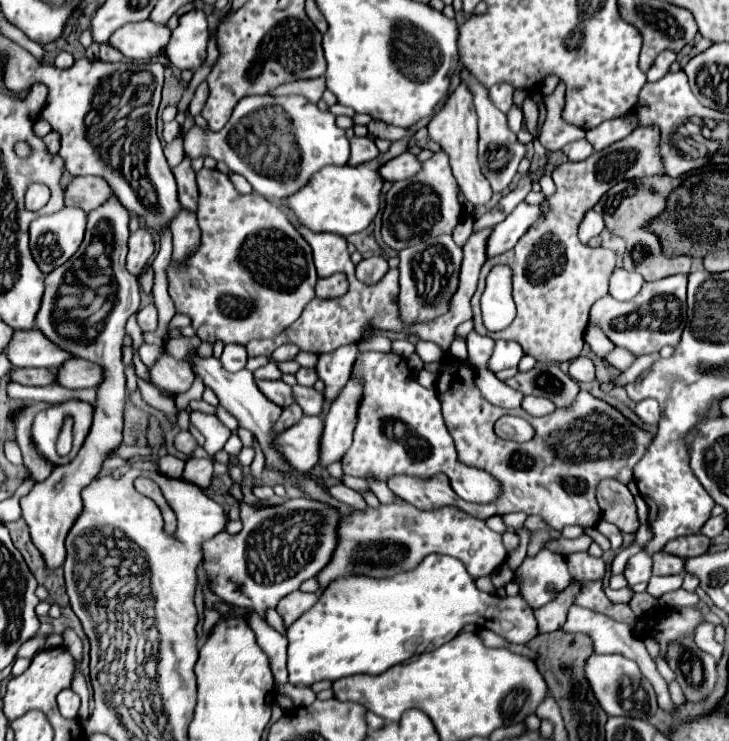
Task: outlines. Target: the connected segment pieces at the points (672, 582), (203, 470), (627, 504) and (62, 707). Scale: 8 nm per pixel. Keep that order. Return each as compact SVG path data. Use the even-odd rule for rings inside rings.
M684 575L671 576L652 576L648 582L647 592L653 598L661 598L667 592L673 592L677 588L681 588L684 580Z
M189 458L183 470L183 478L201 488L209 488L213 478L213 458Z
M603 480L597 488L597 502L603 512L603 520L615 524L625 534L635 534L639 528L635 500L627 486L617 480Z
M66 688L59 693L57 704L59 704L59 712L65 718L77 718L79 716L81 700L79 700L79 696L71 688Z

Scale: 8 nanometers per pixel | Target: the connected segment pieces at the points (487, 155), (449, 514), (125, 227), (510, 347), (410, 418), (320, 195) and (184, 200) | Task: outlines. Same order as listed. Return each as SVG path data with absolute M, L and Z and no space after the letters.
M467 68L461 72L461 80L469 82L469 86L473 88L473 96L475 96L473 102L475 102L477 116L479 116L479 152L477 152L477 158L479 158L481 172L483 172L483 176L489 180L491 188L493 188L493 190L497 188L495 192L501 192L501 190L505 190L505 188L511 184L511 180L515 178L517 166L519 166L519 162L521 162L521 160L525 158L525 154L527 154L527 146L521 144L521 142L517 140L517 134L509 130L509 126L507 126L507 116L505 116L503 112L497 112L497 108L495 108L495 106L491 104L491 100L487 98L487 90L477 82L477 78L473 78L473 76L469 74Z
M301 486L301 490L313 500L335 506L343 514L343 522L339 526L339 544L333 560L317 576L321 590L337 576L351 572L375 578L389 578L397 572L407 572L433 552L459 558L475 580L479 576L491 576L501 566L503 558L507 558L501 534L493 532L483 520L473 518L459 508L439 508L423 512L415 506L409 506L409 502L399 500L395 504L381 504L377 510L367 508L365 512L355 512L347 504L331 498L323 486Z
M109 196L101 208L95 208L89 212L87 220L87 232L85 240L79 246L79 250L73 254L73 260L67 260L61 268L55 268L47 278L45 278L45 296L41 310L37 314L37 328L53 340L61 350L73 354L75 358L91 360L103 368L103 380L95 388L97 398L95 398L95 410L93 410L93 424L87 434L85 444L81 446L79 454L65 466L55 466L49 478L43 482L37 482L33 490L21 498L21 508L23 508L23 518L29 524L29 532L33 538L33 544L39 548L43 554L47 566L61 566L65 560L65 536L73 528L75 520L83 512L83 500L81 500L81 490L89 486L97 474L103 470L103 462L109 460L109 454L121 446L123 442L123 412L125 412L125 364L121 360L121 350L123 350L123 338L125 338L125 324L131 314L139 310L139 282L137 276L133 276L125 268L125 256L127 256L127 238L129 238L129 212L117 202L117 196Z
M497 340L495 352L493 352L491 360L489 360L489 366L491 366L493 372L513 368L513 366L519 364L521 356L523 356L521 346L517 346L515 342L509 342L509 340Z
M361 352L353 364L351 376L363 382L363 394L357 408L353 444L341 460L347 476L387 482L397 474L431 478L443 472L449 476L453 490L467 502L487 504L501 494L501 486L487 476L487 472L457 462L453 438L443 422L437 392L423 388L415 380L405 358L393 352Z
M458 59L458 66L451 78L448 95L437 104L431 116L421 119L409 128L410 133L408 136L401 138L401 140L395 140L387 154L381 154L375 160L365 162L361 166L325 166L323 170L315 172L309 178L309 184L305 184L305 188L297 190L293 196L287 196L283 206L295 214L295 218L297 218L297 222L301 226L311 228L311 232L331 232L331 234L339 234L339 236L347 238L351 234L357 234L357 232L365 230L371 224L371 220L375 218L375 214L379 212L379 192L381 192L383 180L377 174L377 168L383 162L387 162L387 160L399 156L401 152L405 152L409 142L411 142L411 138L421 128L426 127L431 119L442 109L448 97L461 82L459 73L462 68L463 63Z
M185 156L183 162L173 168L173 174L175 174L175 180L177 180L177 196L179 196L181 206L185 210L195 212L199 192L197 192L197 184L195 184L195 172L191 168L191 158Z

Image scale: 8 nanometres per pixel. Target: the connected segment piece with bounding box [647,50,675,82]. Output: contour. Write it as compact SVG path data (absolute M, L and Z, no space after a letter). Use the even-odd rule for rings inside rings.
M661 52L661 56L657 56L657 60L653 62L653 66L649 68L647 72L647 80L649 82L655 82L655 80L661 80L667 72L669 72L669 66L675 62L675 52Z

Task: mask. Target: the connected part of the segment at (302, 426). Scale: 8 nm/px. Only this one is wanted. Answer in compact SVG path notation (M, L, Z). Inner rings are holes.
M303 416L297 424L279 432L275 436L273 446L277 448L277 452L281 452L281 456L285 456L285 462L289 462L289 466L293 466L297 472L307 472L319 462L321 432L323 432L323 420L319 416Z

